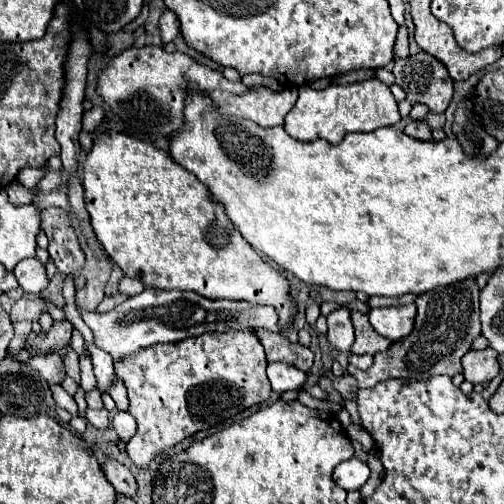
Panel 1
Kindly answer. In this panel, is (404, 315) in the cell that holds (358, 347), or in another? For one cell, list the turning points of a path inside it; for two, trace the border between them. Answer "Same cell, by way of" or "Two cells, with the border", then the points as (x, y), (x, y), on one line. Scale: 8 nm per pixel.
Two cells, with the border (368, 314), (371, 326), (373, 326), (373, 328), (379, 334), (381, 334), (381, 336), (388, 338), (392, 343)

